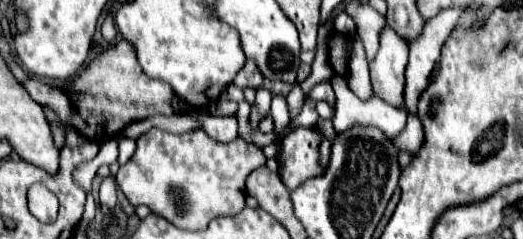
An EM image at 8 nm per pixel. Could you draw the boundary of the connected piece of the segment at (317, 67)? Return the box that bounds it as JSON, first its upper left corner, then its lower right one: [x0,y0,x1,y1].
[301,24,334,96]

